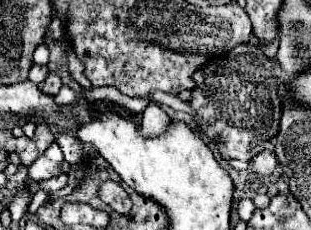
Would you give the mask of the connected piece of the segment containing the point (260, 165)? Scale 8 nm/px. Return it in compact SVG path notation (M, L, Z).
M262 151L258 157L254 157L250 161L250 171L258 173L260 177L268 177L268 175L272 175L276 163L278 161L276 161L276 155L272 151Z

